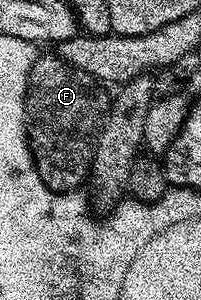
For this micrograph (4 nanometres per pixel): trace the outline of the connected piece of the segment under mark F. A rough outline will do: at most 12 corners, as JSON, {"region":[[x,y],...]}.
{"region":[[36,55],[23,110],[49,191],[88,179],[109,107],[100,81]]}

